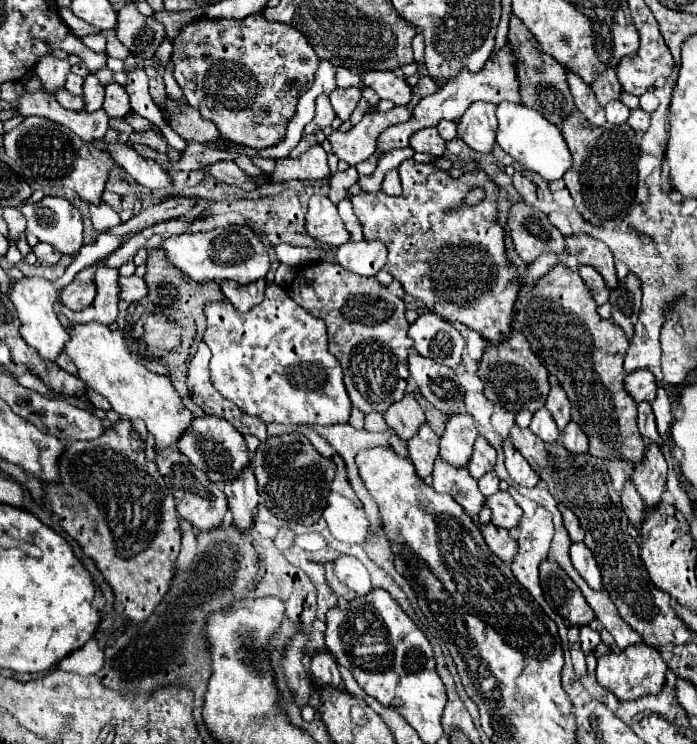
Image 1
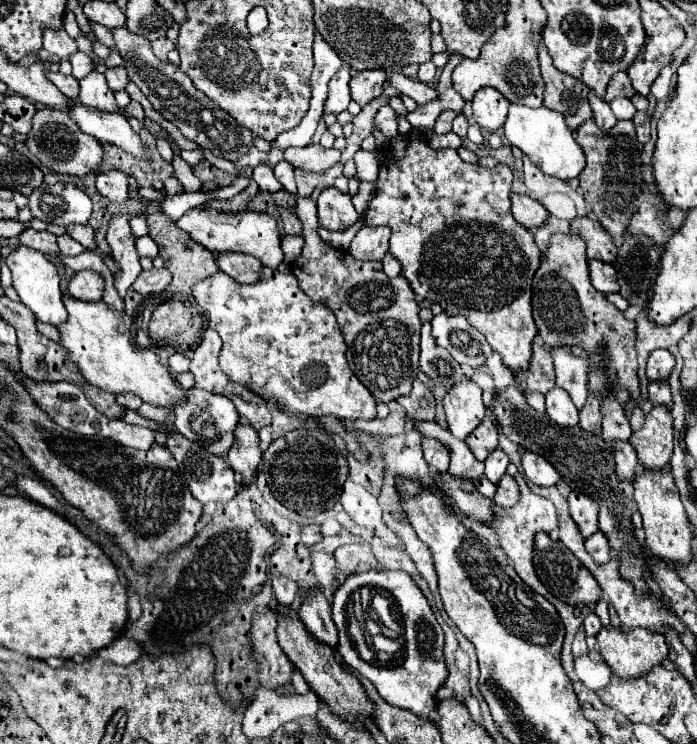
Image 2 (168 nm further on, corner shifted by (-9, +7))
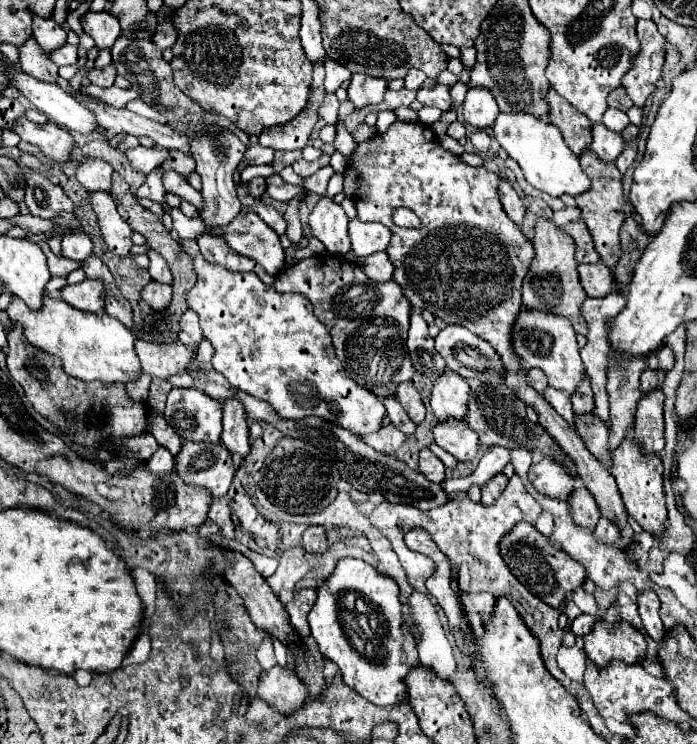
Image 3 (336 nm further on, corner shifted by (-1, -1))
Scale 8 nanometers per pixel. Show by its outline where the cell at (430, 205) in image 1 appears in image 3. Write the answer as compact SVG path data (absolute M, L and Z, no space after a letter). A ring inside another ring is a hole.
M393 122L385 134L377 134L371 142L359 144L349 164L361 178L361 186L353 196L357 216L365 222L381 222L391 230L391 242L385 252L395 266L393 280L403 288L405 298L413 308L429 310L447 324L461 324L493 346L505 366L505 384L519 400L537 412L539 424L573 456L577 474L593 494L601 516L619 528L625 554L637 564L639 558L633 550L635 532L627 522L627 510L615 478L585 448L583 440L577 438L565 420L545 404L545 398L531 388L523 370L523 360L513 348L511 332L521 312L521 282L529 272L535 250L499 202L497 188L501 176L483 166L467 166L459 156L443 150L431 128L421 122ZM399 206L413 210L421 226L397 226L393 222L393 210Z

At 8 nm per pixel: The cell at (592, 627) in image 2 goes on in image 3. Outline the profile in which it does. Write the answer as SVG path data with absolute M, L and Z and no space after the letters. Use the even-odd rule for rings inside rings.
M581 614L581 616L577 616L573 622L571 622L571 630L573 630L573 634L575 636L585 636L585 634L589 634L591 632L591 628L593 628L593 624L595 624L595 616L589 616L589 614Z

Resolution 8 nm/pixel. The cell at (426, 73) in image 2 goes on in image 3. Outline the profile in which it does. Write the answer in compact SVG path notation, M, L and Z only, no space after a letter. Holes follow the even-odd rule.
M411 68L409 72L407 72L407 76L405 76L405 88L407 90L419 90L421 86L423 86L423 80L425 80L427 76L423 74L423 72L417 72L415 68Z

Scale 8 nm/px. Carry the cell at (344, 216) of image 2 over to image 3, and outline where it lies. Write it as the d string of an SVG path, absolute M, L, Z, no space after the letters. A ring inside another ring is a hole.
M321 196L309 214L309 226L313 236L317 236L331 254L345 256L349 252L349 236L347 236L347 214L345 210L333 202L329 196Z

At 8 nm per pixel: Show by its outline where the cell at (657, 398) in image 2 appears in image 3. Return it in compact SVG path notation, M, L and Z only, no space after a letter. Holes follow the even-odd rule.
M645 370L641 374L641 392L643 394L649 394L653 392L655 388L659 388L663 384L663 372L661 370Z

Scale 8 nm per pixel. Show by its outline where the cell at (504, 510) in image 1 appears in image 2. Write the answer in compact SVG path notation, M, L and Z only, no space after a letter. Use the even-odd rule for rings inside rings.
M505 474L505 476L499 480L493 502L495 502L495 506L499 506L499 508L507 508L507 506L513 506L513 504L519 502L519 488L517 488L517 482L515 482L513 476Z

